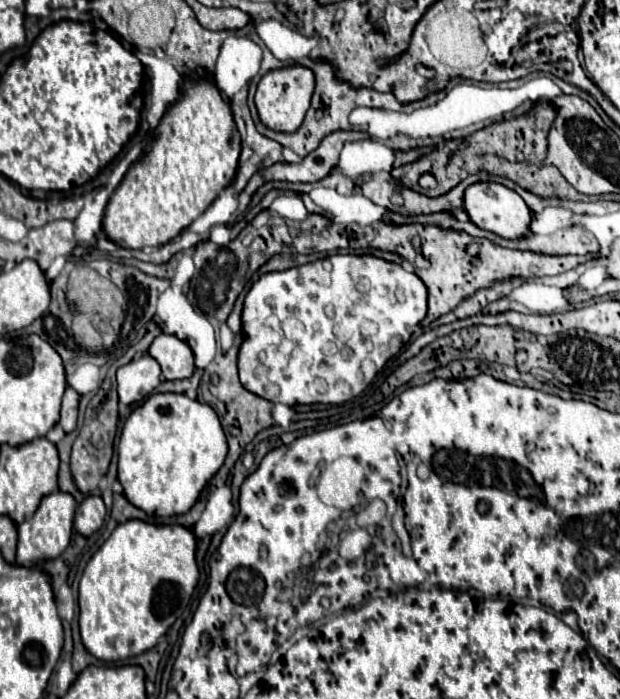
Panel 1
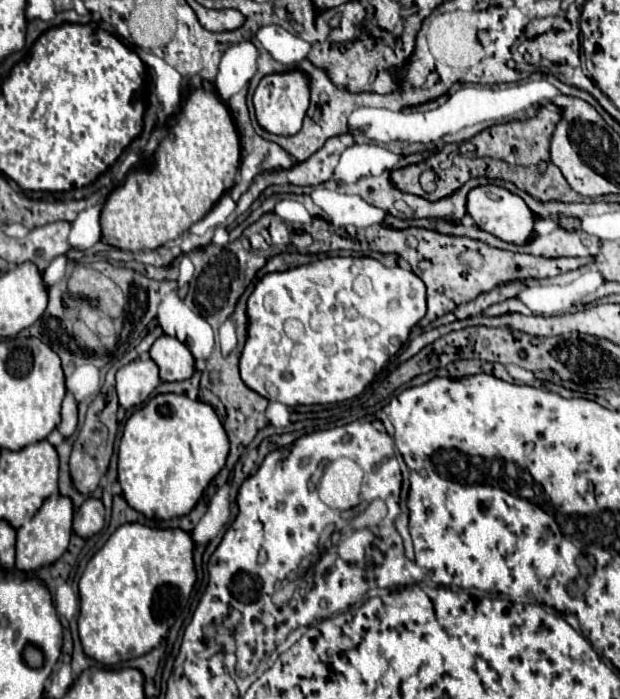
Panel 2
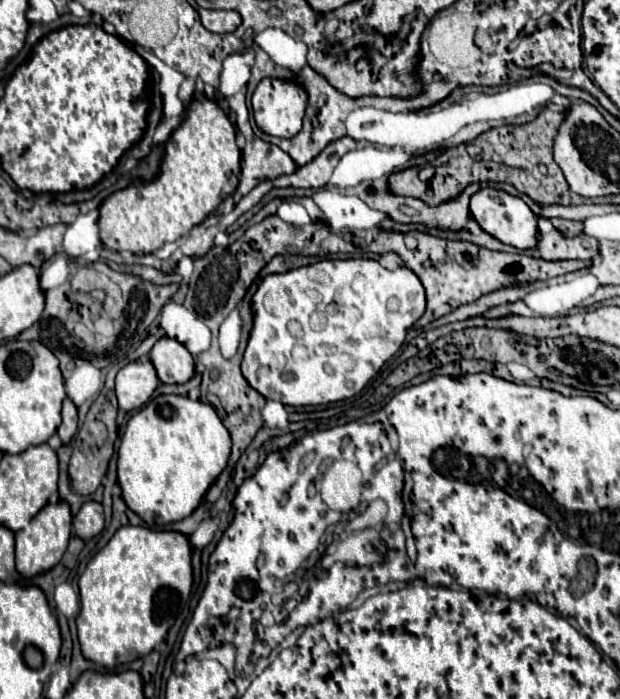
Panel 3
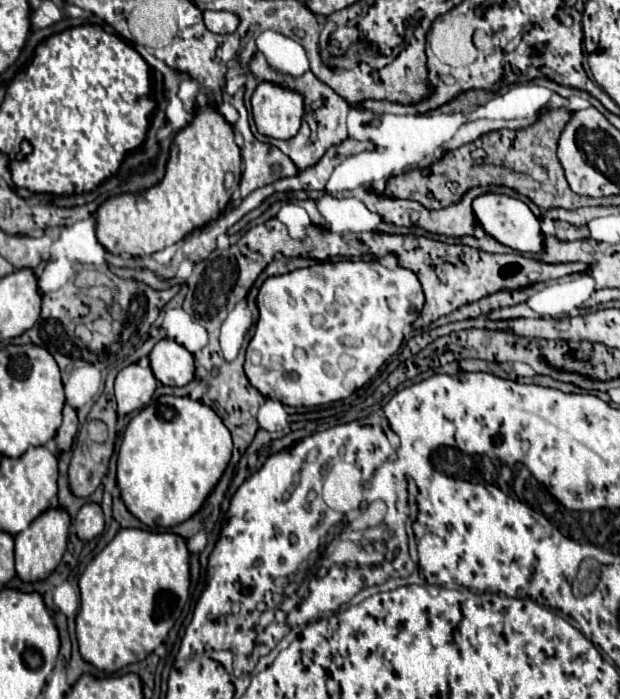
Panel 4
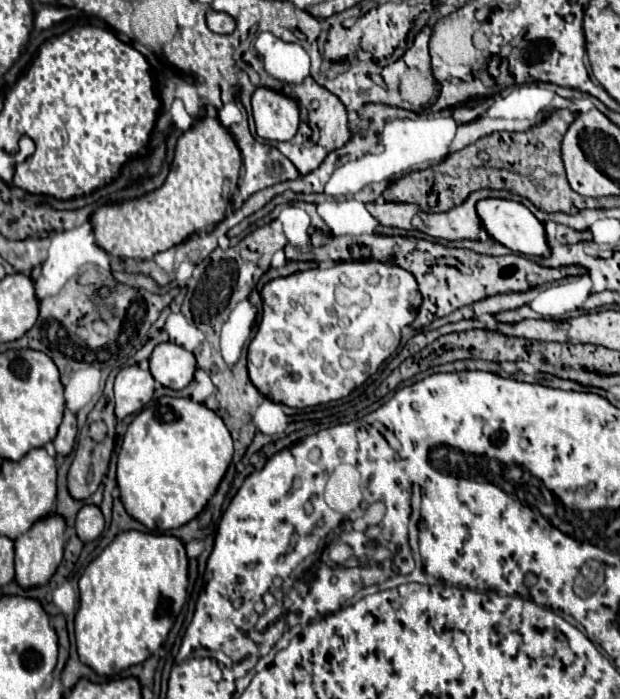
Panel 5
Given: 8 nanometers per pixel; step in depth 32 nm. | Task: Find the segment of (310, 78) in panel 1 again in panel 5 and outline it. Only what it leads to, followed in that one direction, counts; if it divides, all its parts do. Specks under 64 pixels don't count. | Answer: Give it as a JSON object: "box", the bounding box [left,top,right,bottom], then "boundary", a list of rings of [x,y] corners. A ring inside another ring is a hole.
{"box":[252,86,298,140],"boundary":[[[258,86],[252,96],[252,114],[258,136],[290,140],[298,132],[298,100],[280,90]]]}

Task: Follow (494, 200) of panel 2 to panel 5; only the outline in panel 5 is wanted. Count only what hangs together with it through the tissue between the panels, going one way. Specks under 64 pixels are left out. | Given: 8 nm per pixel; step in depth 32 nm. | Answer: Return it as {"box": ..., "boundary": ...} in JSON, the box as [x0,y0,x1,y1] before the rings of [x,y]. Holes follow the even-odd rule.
{"box":[476,198,548,256],"boundary":[[[482,198],[476,202],[476,212],[482,220],[484,230],[500,244],[508,246],[516,254],[528,254],[528,256],[548,256],[548,242],[542,222],[522,204],[506,198]]]}

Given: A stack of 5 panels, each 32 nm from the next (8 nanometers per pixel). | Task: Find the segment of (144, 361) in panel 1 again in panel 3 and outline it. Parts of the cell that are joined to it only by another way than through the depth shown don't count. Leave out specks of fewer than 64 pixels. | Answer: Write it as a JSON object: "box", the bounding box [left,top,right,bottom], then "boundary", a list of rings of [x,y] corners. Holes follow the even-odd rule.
{"box":[116,360,158,412],"boundary":[[[136,360],[126,364],[116,374],[116,396],[118,406],[128,412],[134,408],[144,406],[152,392],[158,386],[158,374],[150,360]]]}

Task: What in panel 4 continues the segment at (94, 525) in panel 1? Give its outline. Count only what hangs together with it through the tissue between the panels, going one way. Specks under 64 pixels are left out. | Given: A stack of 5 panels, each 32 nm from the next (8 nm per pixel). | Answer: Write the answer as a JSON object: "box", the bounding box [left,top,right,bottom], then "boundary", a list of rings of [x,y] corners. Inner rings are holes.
{"box":[74,502,104,542],"boundary":[[[88,502],[80,508],[78,516],[74,518],[74,532],[80,540],[88,542],[92,538],[96,538],[100,532],[104,530],[104,514],[100,504]]]}

